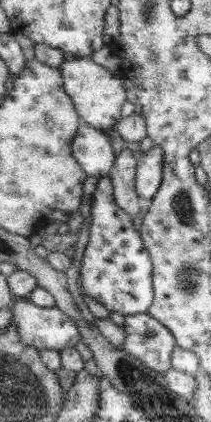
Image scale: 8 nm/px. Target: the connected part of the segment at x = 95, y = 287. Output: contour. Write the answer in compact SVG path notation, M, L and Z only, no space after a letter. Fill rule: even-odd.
M107 176L98 178L91 198L88 243L82 253L82 266L78 271L81 293L100 302L108 313L118 313L123 317L144 313L152 303L153 289L151 262L142 240L132 227L128 214L116 207L111 182Z

